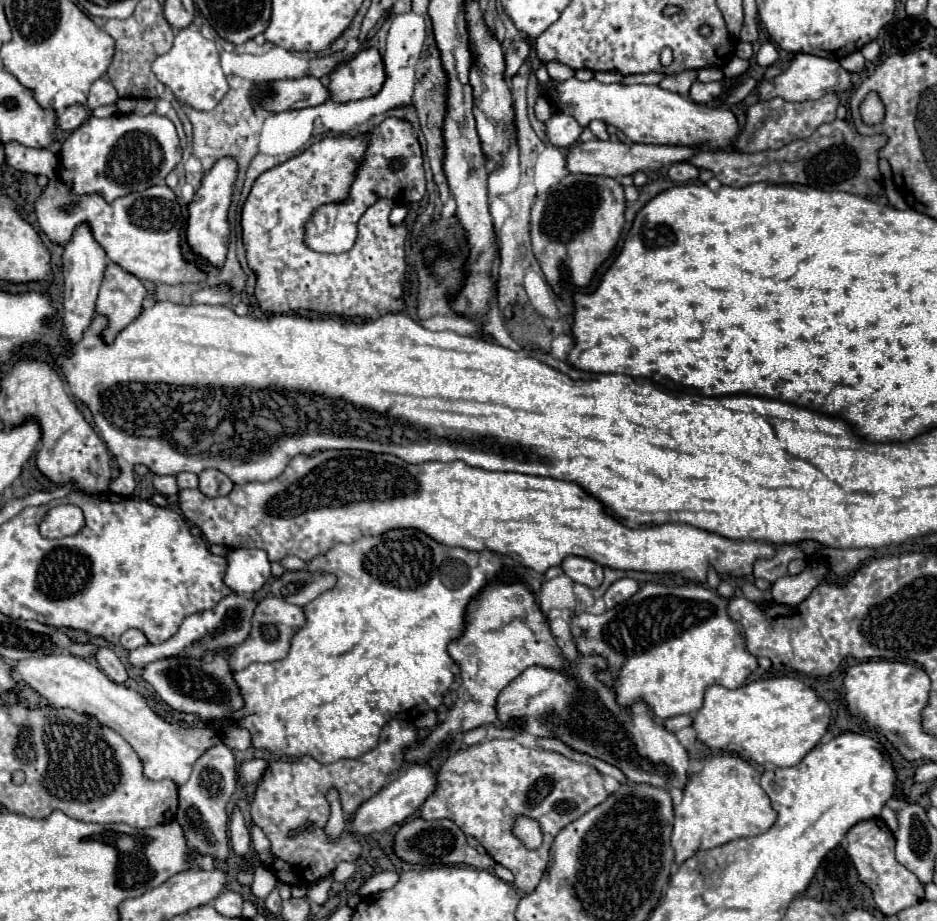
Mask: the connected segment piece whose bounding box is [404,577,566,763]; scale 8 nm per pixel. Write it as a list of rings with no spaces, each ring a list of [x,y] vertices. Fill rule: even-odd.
[[[496,577],[490,581],[466,609],[464,629],[456,641],[448,645],[448,653],[460,667],[460,687],[456,689],[456,703],[446,711],[446,719],[418,745],[408,747],[404,763],[426,763],[426,757],[434,755],[436,749],[470,729],[494,725],[500,729],[512,729],[514,721],[502,723],[496,713],[496,699],[504,687],[508,687],[524,669],[540,665],[564,673],[566,659],[548,627],[548,619],[542,613],[536,595],[522,581],[506,581]]]

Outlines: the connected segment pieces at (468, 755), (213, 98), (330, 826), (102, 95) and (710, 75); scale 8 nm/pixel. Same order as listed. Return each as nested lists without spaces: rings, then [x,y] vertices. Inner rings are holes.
[[[492,739],[492,741],[482,741],[480,745],[474,745],[468,749],[460,749],[442,763],[442,767],[436,773],[436,789],[420,807],[420,817],[428,819],[428,821],[432,821],[432,819],[454,821],[464,831],[464,835],[474,837],[496,863],[500,863],[512,871],[514,885],[522,893],[530,893],[538,885],[538,881],[548,865],[548,851],[550,851],[550,845],[552,845],[554,837],[558,835],[558,831],[564,829],[574,819],[588,813],[592,807],[600,805],[606,797],[608,797],[608,793],[604,791],[602,777],[598,775],[598,771],[594,767],[590,767],[586,763],[576,763],[554,751],[528,749],[520,743],[516,743],[514,739]],[[518,815],[532,817],[540,823],[542,833],[544,833],[544,843],[540,849],[530,851],[522,845],[522,841],[518,841],[512,835],[512,823],[514,823],[514,817],[518,817]]]
[[[186,27],[186,29],[178,31],[172,49],[168,53],[160,55],[152,63],[152,71],[156,73],[160,83],[164,83],[166,87],[172,89],[176,99],[180,99],[182,103],[186,103],[198,111],[212,111],[228,91],[226,77],[220,69],[218,53],[220,53],[218,45],[212,39],[206,39],[194,27]]]
[[[328,789],[326,793],[326,799],[330,803],[330,819],[326,823],[326,837],[330,841],[340,841],[344,829],[346,829],[346,819],[344,819],[344,813],[342,813],[342,805],[340,805],[340,797],[336,793],[336,789]]]
[[[98,79],[92,83],[90,87],[90,93],[88,93],[88,107],[90,109],[96,109],[100,105],[110,105],[110,103],[116,103],[118,99],[118,93],[116,89],[112,87],[110,81],[106,79]]]
[[[706,67],[698,71],[698,81],[702,83],[712,83],[712,81],[722,81],[722,79],[724,79],[724,73],[718,67]]]

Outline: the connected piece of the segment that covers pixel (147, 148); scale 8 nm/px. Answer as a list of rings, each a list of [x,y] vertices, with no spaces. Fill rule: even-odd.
[[[150,115],[90,117],[62,145],[58,175],[74,193],[102,193],[106,201],[152,185],[162,185],[164,177],[182,159],[180,141],[170,119]]]

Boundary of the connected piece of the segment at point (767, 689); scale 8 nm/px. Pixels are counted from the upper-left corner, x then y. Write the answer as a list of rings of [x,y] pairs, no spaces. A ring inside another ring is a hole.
[[[794,677],[754,681],[738,689],[712,685],[706,689],[704,705],[694,715],[696,737],[714,751],[738,753],[740,757],[776,767],[792,767],[820,741],[830,721],[830,707],[816,693]]]

